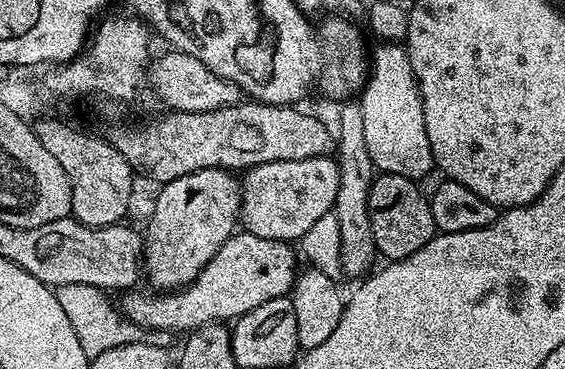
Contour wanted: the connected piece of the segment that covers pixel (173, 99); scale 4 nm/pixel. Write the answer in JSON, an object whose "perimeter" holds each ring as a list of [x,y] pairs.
{"perimeter":[[[166,49],[166,54],[161,54],[152,59],[147,71],[148,89],[157,93],[159,101],[170,111],[179,112],[211,112],[215,108],[227,108],[236,102],[242,101],[241,89],[231,80],[223,80],[223,76],[215,76],[207,64],[195,60],[195,56],[187,56],[182,50]]]}

